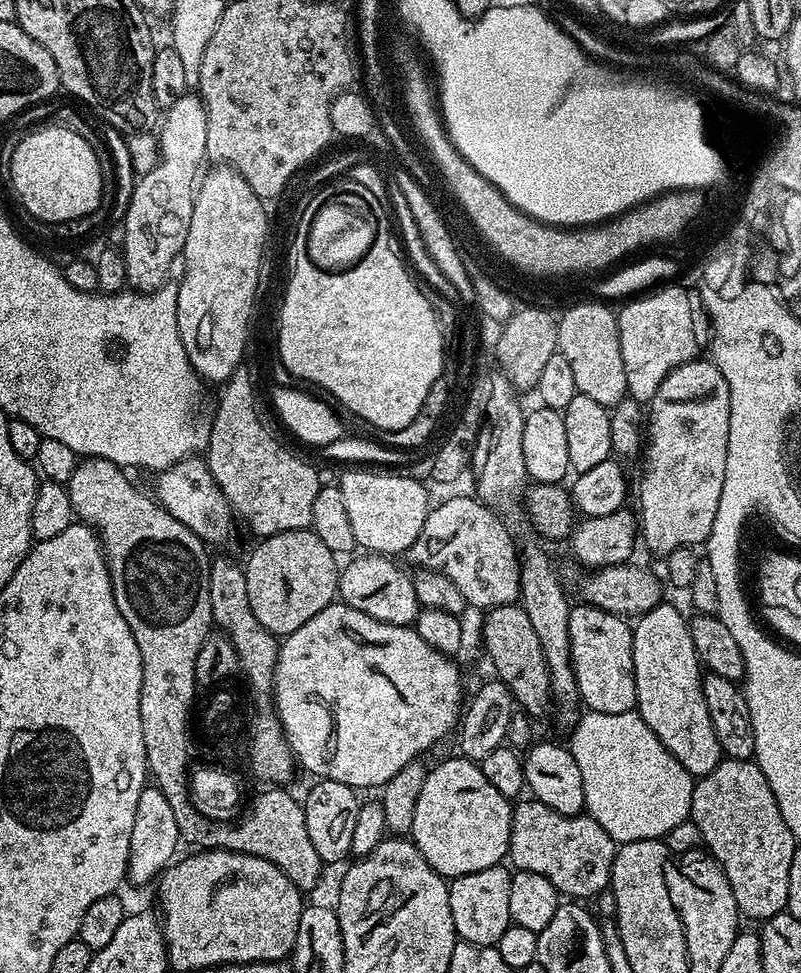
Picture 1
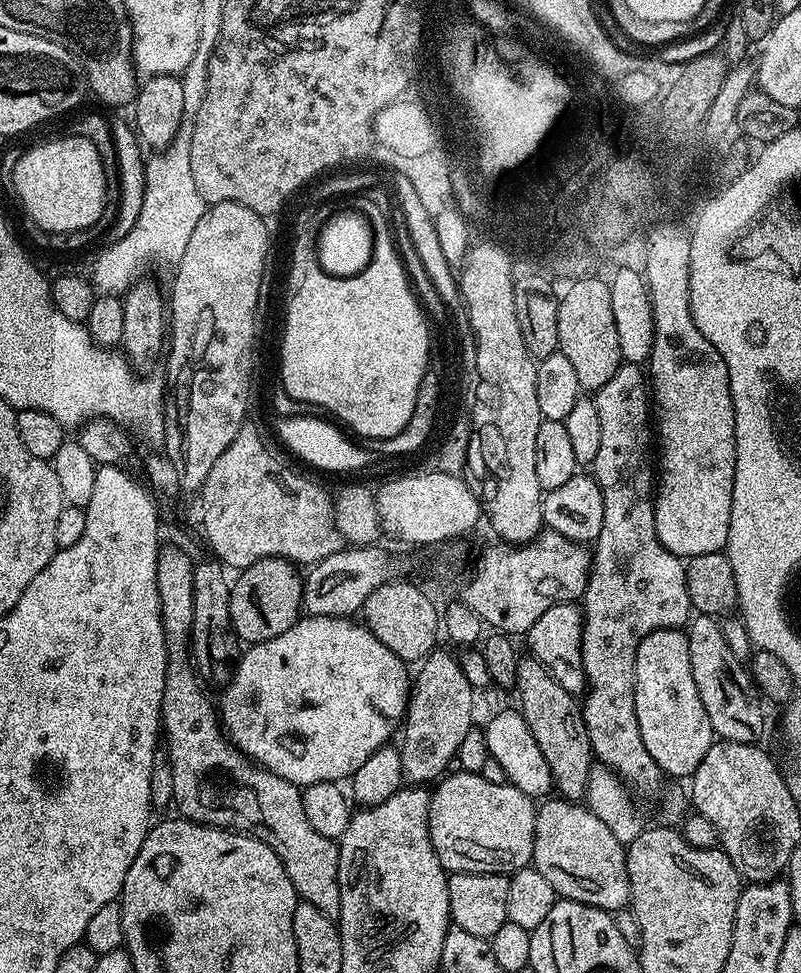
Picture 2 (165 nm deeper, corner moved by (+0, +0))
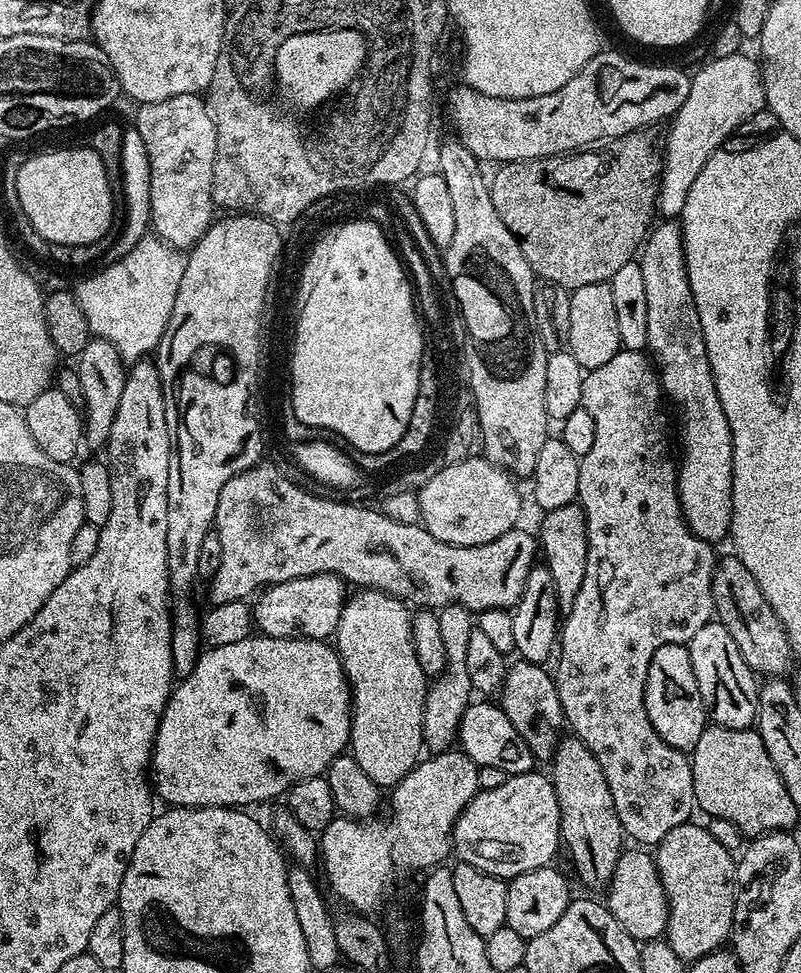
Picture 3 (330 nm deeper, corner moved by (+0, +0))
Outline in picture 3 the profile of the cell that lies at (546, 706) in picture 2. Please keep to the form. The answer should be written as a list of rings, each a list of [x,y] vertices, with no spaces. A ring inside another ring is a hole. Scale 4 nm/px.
[[[575,734],[561,739],[552,755],[550,779],[558,794],[560,811],[560,838],[563,847],[572,855],[572,864],[576,867],[576,876],[588,888],[607,889],[612,881],[618,858],[626,848],[624,827],[614,810],[614,797],[610,795],[610,786],[606,786],[606,774],[598,766],[598,758]]]

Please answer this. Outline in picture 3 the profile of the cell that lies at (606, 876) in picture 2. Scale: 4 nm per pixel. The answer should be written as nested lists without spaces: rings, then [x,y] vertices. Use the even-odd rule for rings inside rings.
[[[632,846],[621,852],[612,881],[606,889],[606,895],[608,895],[606,903],[610,914],[614,914],[622,930],[626,930],[626,934],[630,934],[632,940],[637,942],[659,940],[667,933],[668,899],[651,851]]]

